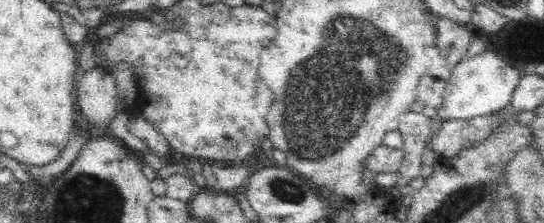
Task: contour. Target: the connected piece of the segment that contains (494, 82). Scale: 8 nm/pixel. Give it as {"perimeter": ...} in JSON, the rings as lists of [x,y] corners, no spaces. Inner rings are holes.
{"perimeter":[[[483,51],[475,57],[466,58],[452,70],[447,83],[443,103],[436,114],[441,121],[466,120],[502,110],[510,103],[519,86],[521,71],[507,65],[495,51]]]}

